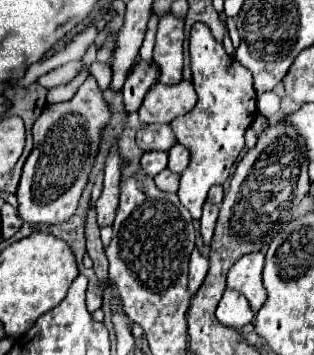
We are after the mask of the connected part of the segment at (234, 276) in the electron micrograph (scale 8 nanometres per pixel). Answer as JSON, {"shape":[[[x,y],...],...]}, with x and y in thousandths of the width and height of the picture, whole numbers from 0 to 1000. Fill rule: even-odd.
{"shape":[[[809,710],[771,721],[726,766],[726,811],[771,823],[809,879],[822,879],[847,851],[847,817],[834,806],[834,755],[841,715]]]}

